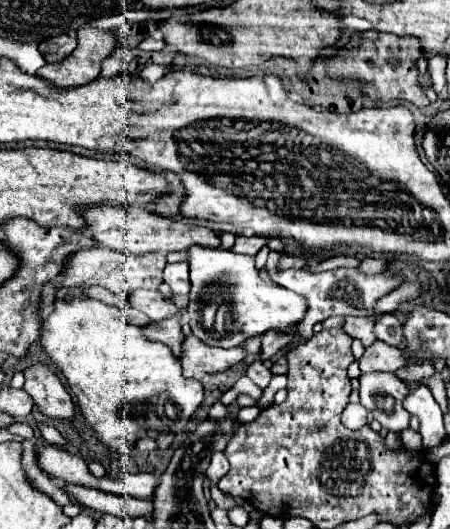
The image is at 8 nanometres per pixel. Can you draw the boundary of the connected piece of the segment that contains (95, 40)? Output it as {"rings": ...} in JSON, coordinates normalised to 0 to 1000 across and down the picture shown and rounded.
{"rings":[[[187,53],[173,60],[173,91],[138,117],[93,125],[80,144],[120,166],[169,166],[200,159],[222,140],[222,121],[249,102],[262,76],[253,60]]]}

